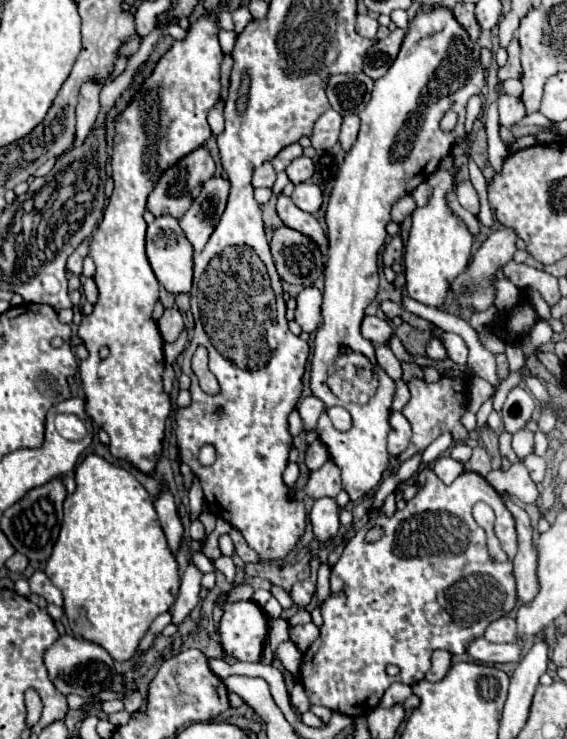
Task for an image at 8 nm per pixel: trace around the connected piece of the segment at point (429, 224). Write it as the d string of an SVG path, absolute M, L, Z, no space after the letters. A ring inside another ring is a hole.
M438 168L434 176L428 178L428 186L432 188L432 196L428 198L426 206L416 208L412 214L412 228L408 234L406 250L404 250L404 270L406 270L406 290L410 298L428 304L440 306L450 282L466 268L474 244L474 236L466 228L464 220L456 216L446 196L456 190L456 174L458 168Z

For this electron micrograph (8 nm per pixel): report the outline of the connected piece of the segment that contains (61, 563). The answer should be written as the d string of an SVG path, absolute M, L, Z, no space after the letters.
M88 454L76 468L76 490L64 500L64 520L44 572L62 590L64 614L76 636L100 644L114 660L128 662L150 622L172 608L180 578L174 554L166 548L166 536L160 528L150 494L124 468L108 464L96 454Z

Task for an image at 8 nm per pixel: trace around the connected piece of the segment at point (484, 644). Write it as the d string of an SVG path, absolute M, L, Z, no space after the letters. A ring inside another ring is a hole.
M476 638L468 646L468 654L482 662L482 664L496 664L496 662L516 662L520 656L518 644L494 644L486 638Z

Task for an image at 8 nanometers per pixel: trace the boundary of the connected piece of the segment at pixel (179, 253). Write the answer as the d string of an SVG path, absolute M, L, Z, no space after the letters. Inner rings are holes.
M160 216L152 224L148 224L146 234L146 254L152 264L152 270L158 282L172 294L188 294L192 288L192 266L194 266L194 252L190 242L186 240L178 220L174 216Z

